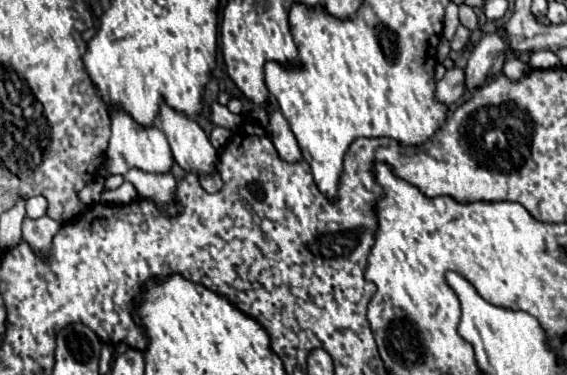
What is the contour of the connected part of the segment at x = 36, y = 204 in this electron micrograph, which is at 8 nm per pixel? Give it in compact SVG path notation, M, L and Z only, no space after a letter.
M40 195L26 201L26 215L28 215L30 219L38 219L38 217L42 215L42 201L44 201L44 199L42 199Z

